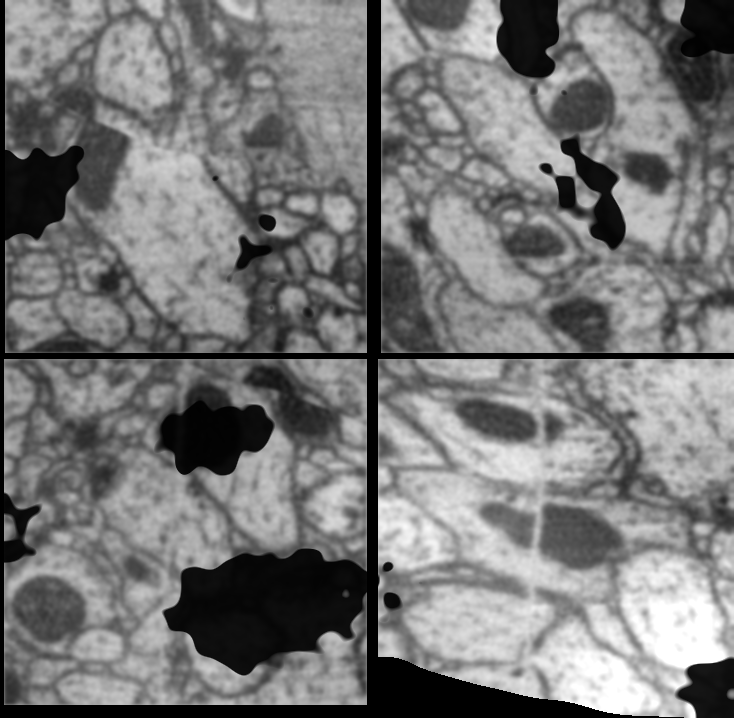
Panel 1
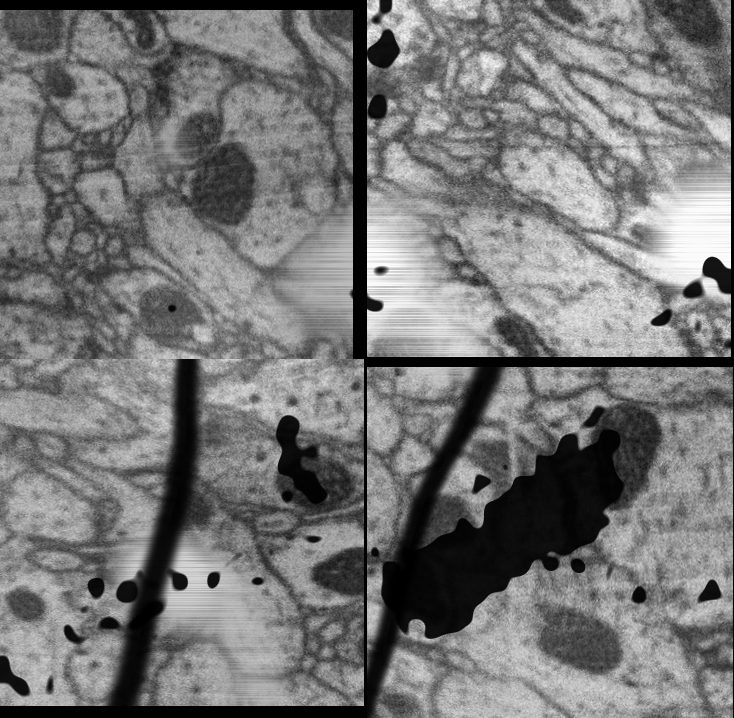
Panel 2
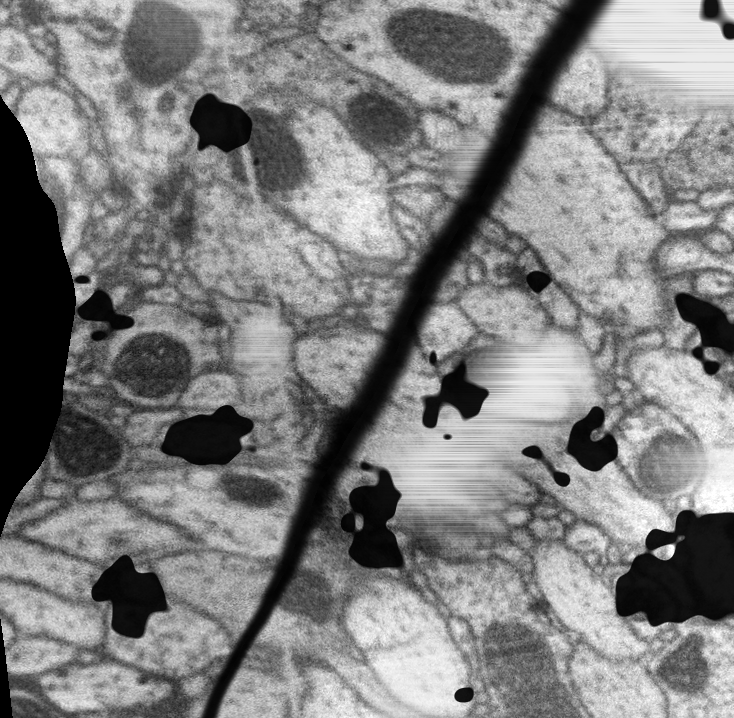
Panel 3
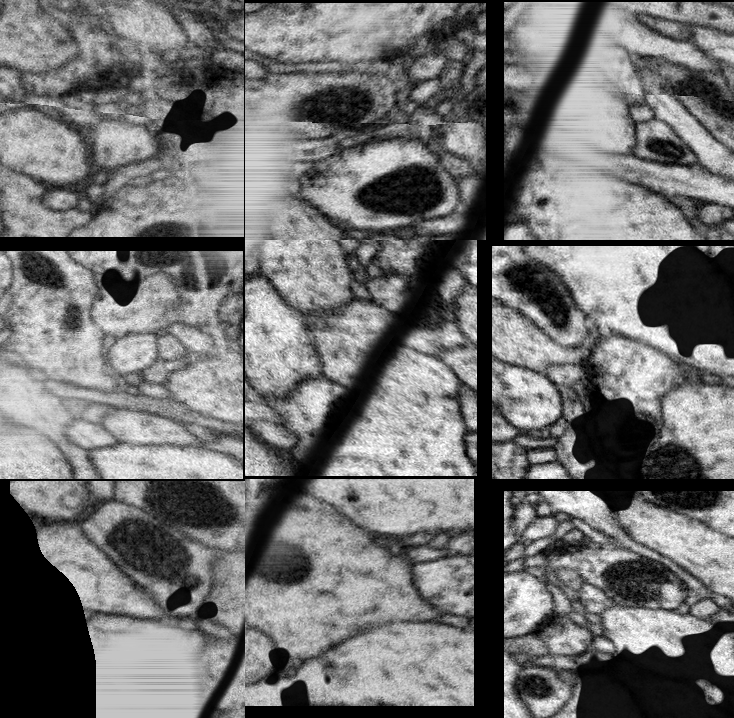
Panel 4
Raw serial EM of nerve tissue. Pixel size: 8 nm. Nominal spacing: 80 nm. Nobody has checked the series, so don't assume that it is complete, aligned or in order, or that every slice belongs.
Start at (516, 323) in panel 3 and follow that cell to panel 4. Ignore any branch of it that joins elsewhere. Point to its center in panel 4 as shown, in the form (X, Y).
(511, 337)

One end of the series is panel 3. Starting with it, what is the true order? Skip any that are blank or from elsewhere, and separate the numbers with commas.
3, 1, 2, 4

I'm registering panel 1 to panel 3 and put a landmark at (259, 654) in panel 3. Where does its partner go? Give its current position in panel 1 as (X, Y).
(505, 581)

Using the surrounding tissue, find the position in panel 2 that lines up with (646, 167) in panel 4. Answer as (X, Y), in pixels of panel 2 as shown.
(630, 251)

